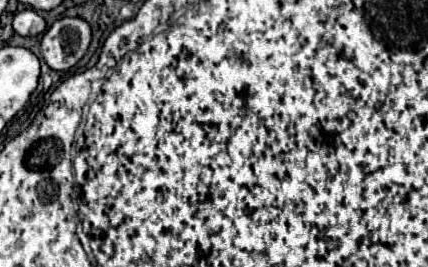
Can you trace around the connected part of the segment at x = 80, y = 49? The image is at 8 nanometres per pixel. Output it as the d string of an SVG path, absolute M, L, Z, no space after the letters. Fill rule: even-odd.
M83 18L57 20L41 40L41 54L49 68L65 72L73 68L91 44L91 26Z

